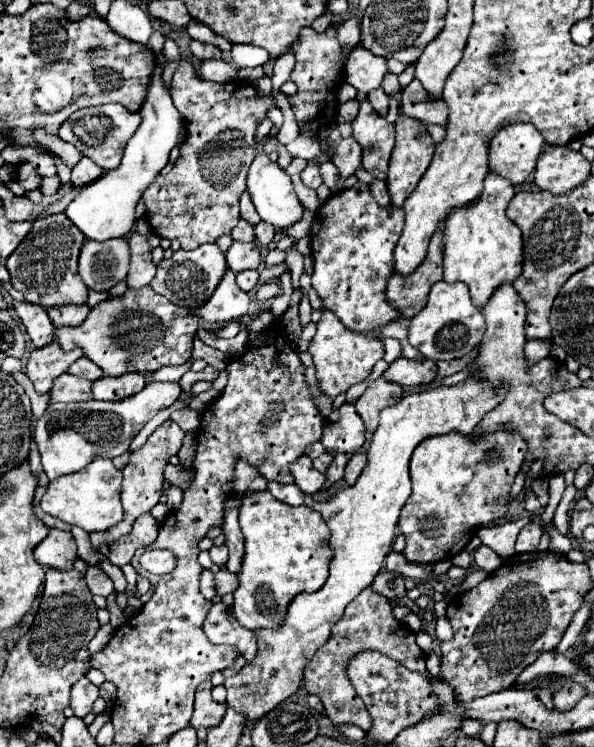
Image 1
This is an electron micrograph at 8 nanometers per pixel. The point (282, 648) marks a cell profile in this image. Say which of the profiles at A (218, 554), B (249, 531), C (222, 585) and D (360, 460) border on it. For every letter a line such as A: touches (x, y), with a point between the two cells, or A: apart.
A: apart
B: touches (325, 579)
C: apart
D: touches (362, 470)

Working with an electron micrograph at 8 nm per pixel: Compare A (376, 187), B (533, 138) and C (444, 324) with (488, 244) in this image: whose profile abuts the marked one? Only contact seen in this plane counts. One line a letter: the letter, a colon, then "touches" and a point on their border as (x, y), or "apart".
A: apart
B: touches (504, 177)
C: touches (468, 290)

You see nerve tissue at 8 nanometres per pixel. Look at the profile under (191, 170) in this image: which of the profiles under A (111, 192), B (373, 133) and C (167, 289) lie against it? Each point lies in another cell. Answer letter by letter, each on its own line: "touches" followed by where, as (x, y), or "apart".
A: touches (177, 109)
B: apart
C: touches (198, 246)

